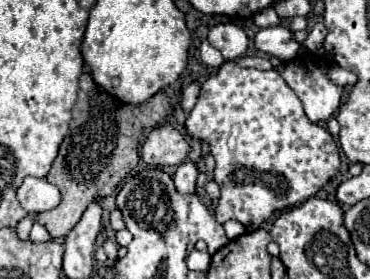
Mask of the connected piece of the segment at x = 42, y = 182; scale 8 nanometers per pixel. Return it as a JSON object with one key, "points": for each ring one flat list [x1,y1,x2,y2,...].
{"points":[[28,176,18,188,18,202,28,214,40,214,56,208,62,196,58,186,50,184,46,178]]}

